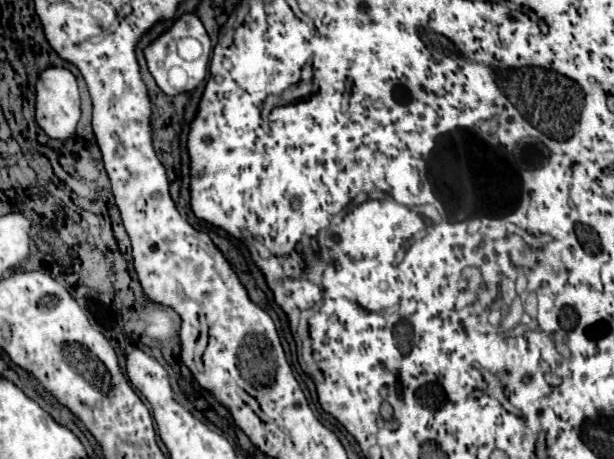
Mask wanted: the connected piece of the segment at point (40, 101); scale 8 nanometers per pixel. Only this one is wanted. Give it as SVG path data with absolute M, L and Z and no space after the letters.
M48 67L36 81L36 123L50 139L66 141L74 135L80 119L80 91L76 77L62 67Z

